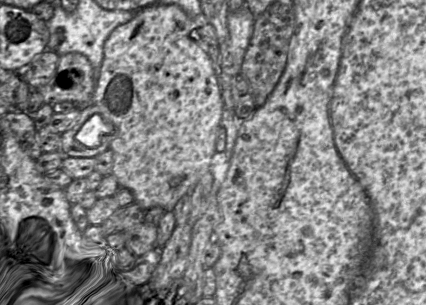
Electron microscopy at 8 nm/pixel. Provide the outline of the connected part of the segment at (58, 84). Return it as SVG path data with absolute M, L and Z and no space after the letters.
M68 53L59 57L57 68L51 78L38 88L30 88L30 93L31 91L38 92L44 104L72 102L80 112L92 103L94 90L95 72L89 60L80 53Z

